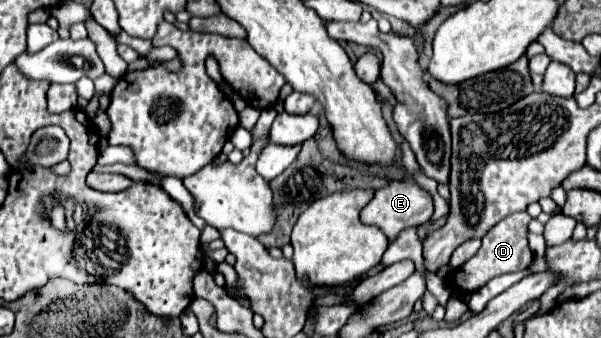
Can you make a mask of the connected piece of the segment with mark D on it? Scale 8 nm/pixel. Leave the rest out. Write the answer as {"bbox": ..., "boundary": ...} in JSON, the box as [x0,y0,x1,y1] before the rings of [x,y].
{"bbox":[445,212,533,294],"boundary":[[[517,212],[517,214],[511,214],[511,216],[503,218],[499,224],[495,224],[485,234],[479,252],[471,260],[467,260],[461,268],[453,270],[445,278],[447,286],[451,286],[453,290],[459,290],[463,294],[473,294],[483,284],[487,284],[487,280],[491,280],[495,276],[525,270],[533,262],[533,252],[529,250],[529,244],[527,244],[527,224],[529,224],[529,220],[531,220],[531,216],[527,212]]]}

